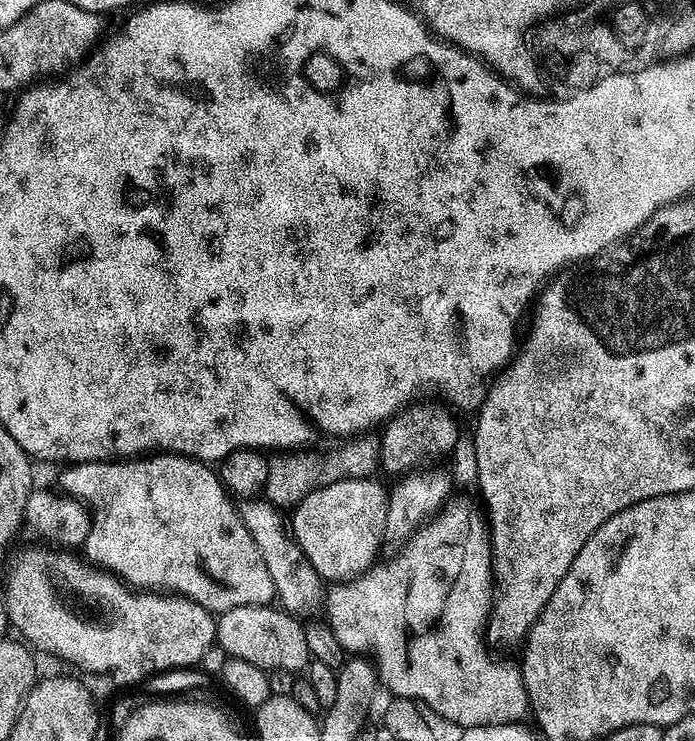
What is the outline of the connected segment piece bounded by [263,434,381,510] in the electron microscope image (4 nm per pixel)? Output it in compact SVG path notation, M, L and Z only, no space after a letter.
M360 434L337 444L340 445L330 449L328 456L324 452L304 452L308 450L284 450L273 455L268 462L268 477L264 483L263 495L281 509L288 510L300 504L302 498L314 490L325 488L329 483L362 480L371 477L375 473L372 471L381 467L380 441L376 436Z

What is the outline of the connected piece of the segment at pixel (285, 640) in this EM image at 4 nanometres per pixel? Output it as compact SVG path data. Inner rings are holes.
M234 606L219 613L215 617L215 622L216 643L222 646L222 650L226 650L229 658L242 658L243 661L253 663L266 673L286 670L296 674L299 673L299 668L309 667L310 655L304 625L293 613L285 612L279 606Z

